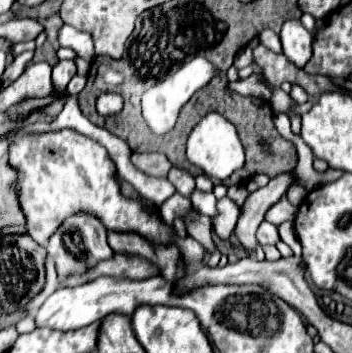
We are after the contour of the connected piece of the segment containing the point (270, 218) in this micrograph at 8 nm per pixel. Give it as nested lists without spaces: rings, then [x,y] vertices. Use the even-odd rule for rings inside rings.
[[[283,196],[277,204],[266,212],[265,220],[279,226],[285,221],[294,221],[297,210],[297,208],[287,202],[287,196]]]

